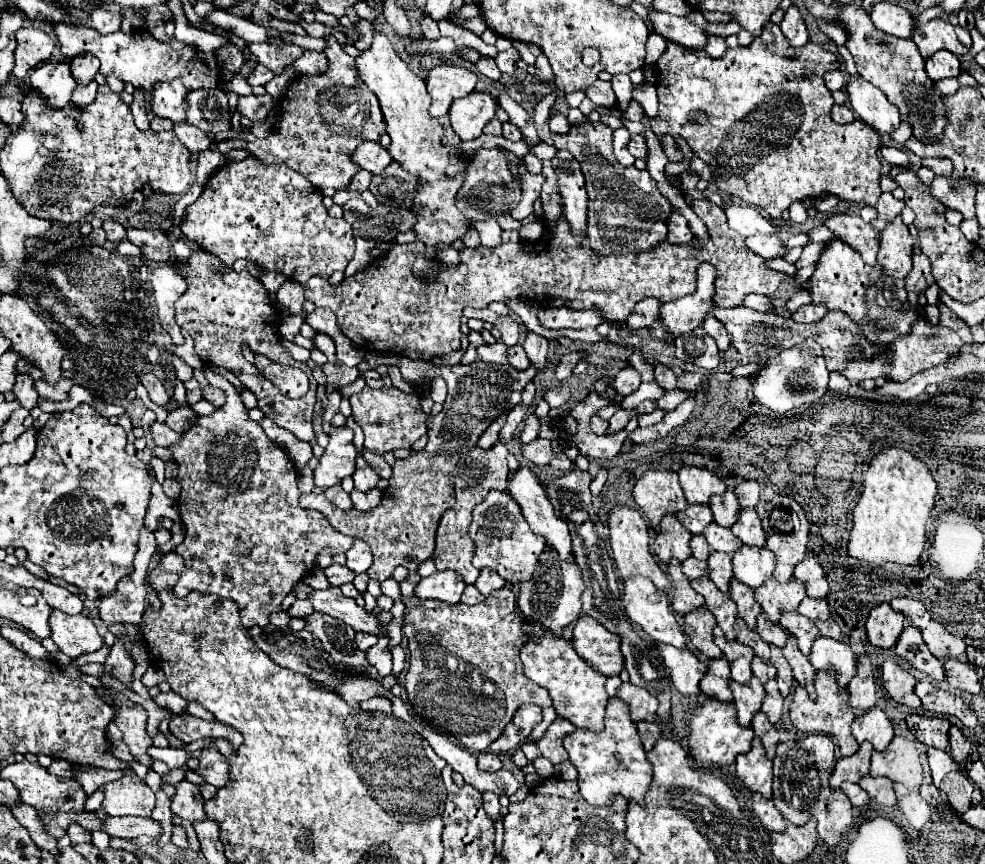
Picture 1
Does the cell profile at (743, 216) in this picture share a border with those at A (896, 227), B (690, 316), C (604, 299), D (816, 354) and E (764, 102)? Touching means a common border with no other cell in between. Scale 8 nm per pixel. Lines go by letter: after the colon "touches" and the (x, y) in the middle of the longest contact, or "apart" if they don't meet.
A: apart
B: apart
C: touches (732, 228)
D: apart
E: touches (762, 211)

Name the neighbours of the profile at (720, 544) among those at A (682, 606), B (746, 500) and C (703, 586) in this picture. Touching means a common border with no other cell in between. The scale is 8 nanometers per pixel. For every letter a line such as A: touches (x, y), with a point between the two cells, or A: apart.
A: apart
B: apart
C: apart

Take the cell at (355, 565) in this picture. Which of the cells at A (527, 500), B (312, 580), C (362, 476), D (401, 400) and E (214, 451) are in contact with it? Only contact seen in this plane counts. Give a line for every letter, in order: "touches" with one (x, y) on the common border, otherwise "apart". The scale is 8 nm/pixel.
A: apart
B: apart
C: apart
D: apart
E: touches (350, 547)

